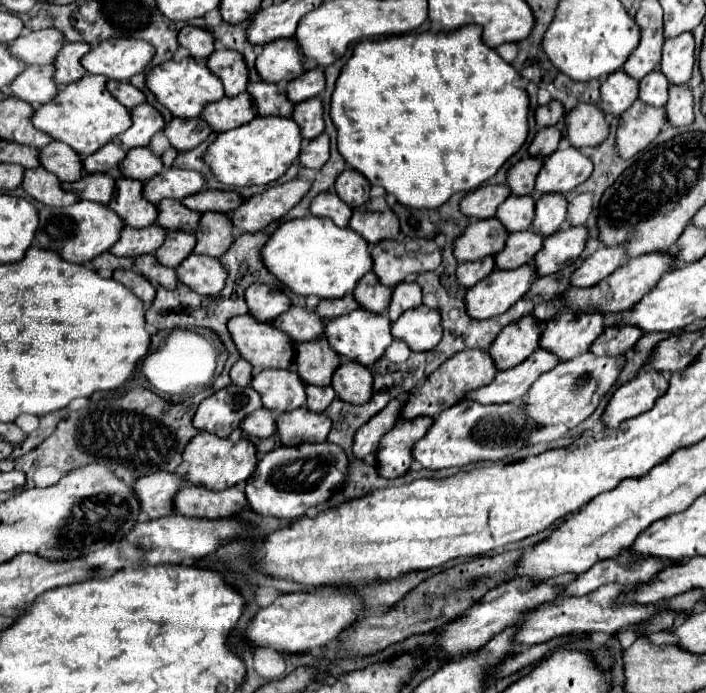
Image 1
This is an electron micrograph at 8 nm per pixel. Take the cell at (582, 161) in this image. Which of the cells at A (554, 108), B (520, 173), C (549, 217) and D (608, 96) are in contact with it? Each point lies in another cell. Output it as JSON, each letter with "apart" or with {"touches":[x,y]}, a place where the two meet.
{"A":"apart","B":{"touches":[536,176]},"C":{"touches":[551,192]},"D":"apart"}

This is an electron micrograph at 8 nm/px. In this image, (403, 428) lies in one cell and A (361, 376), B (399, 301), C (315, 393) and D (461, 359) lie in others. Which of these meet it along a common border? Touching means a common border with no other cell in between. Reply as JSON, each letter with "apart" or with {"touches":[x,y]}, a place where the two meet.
{"A":"apart","B":"apart","C":"apart","D":{"touches":[416,416]}}

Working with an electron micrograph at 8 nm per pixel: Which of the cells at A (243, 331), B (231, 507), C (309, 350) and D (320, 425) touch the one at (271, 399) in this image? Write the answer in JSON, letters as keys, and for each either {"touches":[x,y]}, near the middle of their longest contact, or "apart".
{"A":{"touches":[273,368]},"B":"apart","C":{"touches":[299,375]},"D":{"touches":[291,410]}}

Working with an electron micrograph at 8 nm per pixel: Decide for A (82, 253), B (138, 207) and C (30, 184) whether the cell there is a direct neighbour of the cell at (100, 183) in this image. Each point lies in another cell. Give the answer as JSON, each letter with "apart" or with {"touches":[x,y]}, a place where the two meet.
{"A":{"touches":[94,202]},"B":{"touches":[113,196]},"C":{"touches":[75,194]}}

